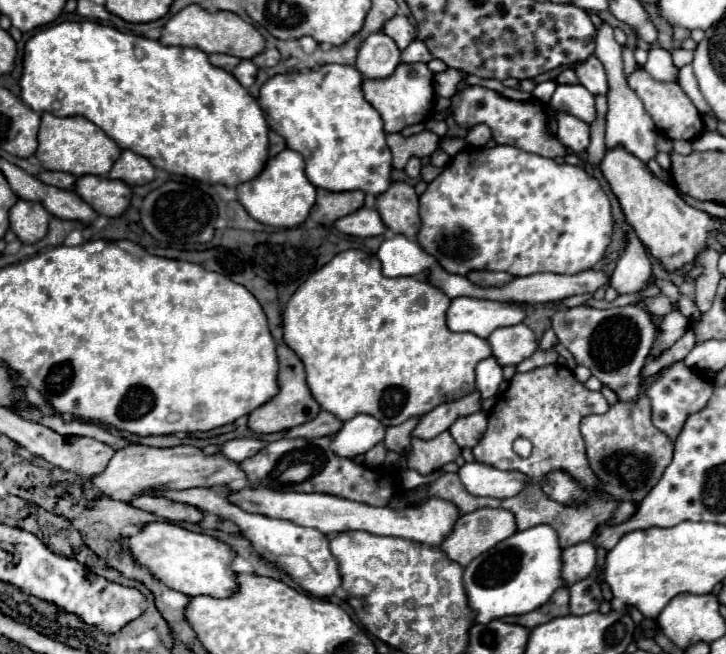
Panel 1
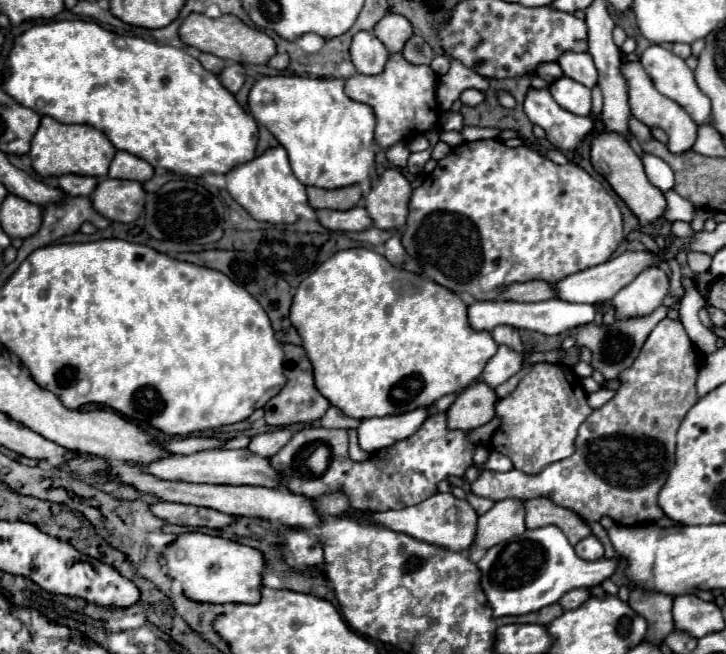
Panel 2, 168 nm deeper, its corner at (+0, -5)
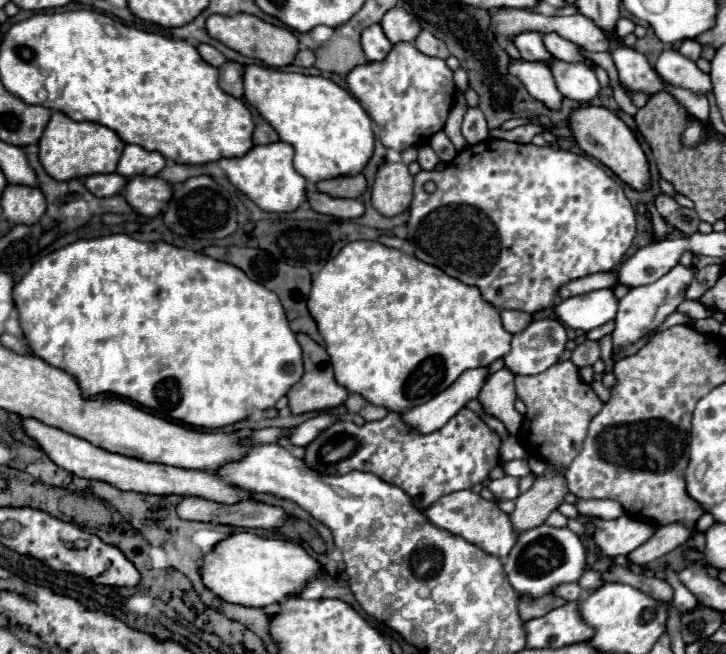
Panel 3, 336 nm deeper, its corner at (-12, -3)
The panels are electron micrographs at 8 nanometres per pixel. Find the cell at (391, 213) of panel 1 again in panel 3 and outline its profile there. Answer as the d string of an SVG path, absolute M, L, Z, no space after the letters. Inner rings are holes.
M384 162L372 186L372 206L382 216L398 216L410 208L414 178L402 162Z

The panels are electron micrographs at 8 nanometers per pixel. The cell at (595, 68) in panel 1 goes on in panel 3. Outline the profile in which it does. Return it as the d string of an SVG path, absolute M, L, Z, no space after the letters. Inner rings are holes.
M544 34L544 46L546 46L546 50L554 56L554 58L558 58L558 60L562 60L562 62L586 62L586 56L580 52L580 48L574 44L574 42L568 42L568 40L564 40L564 38L560 38L558 34Z

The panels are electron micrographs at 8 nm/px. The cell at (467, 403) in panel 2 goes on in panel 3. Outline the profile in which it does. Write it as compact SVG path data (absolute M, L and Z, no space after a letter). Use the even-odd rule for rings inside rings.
M508 368L498 370L484 382L484 386L478 394L478 402L482 404L482 408L488 416L502 420L510 434L518 434L522 416L514 408L514 402L516 402L514 374Z

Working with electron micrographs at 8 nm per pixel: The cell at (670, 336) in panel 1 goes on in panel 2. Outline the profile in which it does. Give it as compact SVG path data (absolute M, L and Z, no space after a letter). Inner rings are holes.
M664 318L656 324L656 328L646 338L640 354L636 356L634 364L620 372L620 388L616 394L600 408L596 408L578 428L576 436L576 452L564 460L550 464L544 472L530 476L520 470L510 472L492 472L482 470L478 480L472 484L472 492L476 496L490 498L494 502L506 498L550 498L554 504L568 508L586 520L600 520L602 516L638 516L640 522L658 522L664 518L662 508L658 506L658 492L664 486L672 466L674 466L674 452L676 452L676 432L686 416L686 412L698 402L696 394L696 378L700 372L700 354L698 348L688 338L682 322Z

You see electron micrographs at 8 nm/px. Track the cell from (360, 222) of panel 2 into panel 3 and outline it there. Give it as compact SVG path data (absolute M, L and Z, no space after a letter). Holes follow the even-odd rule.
M308 186L306 194L308 194L310 206L316 212L332 216L332 218L338 218L338 220L354 220L354 218L364 216L364 212L366 212L366 208L364 208L364 204L360 200L332 198L332 196L326 196L326 194L318 192L316 188L310 188L310 186Z

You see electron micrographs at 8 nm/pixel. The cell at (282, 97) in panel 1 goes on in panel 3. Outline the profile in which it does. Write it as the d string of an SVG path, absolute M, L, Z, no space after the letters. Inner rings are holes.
M246 66L244 72L244 98L266 118L272 128L280 134L282 142L294 146L294 168L312 184L324 178L352 176L360 174L372 154L374 154L374 130L372 120L360 102L342 86L334 84L324 76L304 76L296 72L285 72L282 69L268 66Z

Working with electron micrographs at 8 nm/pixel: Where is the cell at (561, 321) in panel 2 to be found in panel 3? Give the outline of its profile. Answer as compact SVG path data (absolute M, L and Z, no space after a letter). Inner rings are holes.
M612 288L594 290L592 294L580 294L576 298L566 298L554 308L554 316L564 322L564 326L574 330L594 330L616 316L618 300Z

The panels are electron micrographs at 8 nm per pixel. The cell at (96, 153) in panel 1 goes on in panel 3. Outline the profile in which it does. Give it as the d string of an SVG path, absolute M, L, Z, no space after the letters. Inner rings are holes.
M54 112L42 138L40 138L40 162L44 170L56 180L86 178L92 174L110 174L116 172L124 142L118 134L96 122L74 122L62 112Z

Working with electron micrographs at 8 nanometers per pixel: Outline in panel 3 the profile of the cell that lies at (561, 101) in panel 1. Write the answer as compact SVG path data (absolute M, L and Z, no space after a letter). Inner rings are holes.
M552 58L550 70L554 74L558 90L574 102L588 104L600 92L600 84L598 84L596 74L582 62L568 64L568 62L560 62L560 60Z

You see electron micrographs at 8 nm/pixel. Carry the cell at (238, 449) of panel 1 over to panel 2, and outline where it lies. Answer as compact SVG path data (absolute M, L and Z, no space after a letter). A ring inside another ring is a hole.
M288 428L274 430L274 432L266 432L266 434L254 436L248 448L250 448L252 452L256 452L258 456L268 456L268 458L272 458L292 436L294 436L294 432L290 432Z

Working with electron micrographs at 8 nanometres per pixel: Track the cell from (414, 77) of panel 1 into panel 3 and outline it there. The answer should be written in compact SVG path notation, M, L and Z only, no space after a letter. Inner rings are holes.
M410 42L396 44L382 62L356 66L348 74L346 82L350 92L378 126L380 142L398 152L406 150L408 146L424 146L432 134L440 132L456 96L452 70L446 66L446 62L422 54Z

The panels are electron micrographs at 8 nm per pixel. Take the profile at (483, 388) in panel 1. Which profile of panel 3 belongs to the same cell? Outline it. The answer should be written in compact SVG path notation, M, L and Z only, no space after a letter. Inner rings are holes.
M534 320L524 332L512 338L512 350L504 356L504 366L512 374L540 374L556 364L566 340L566 330L560 320Z

